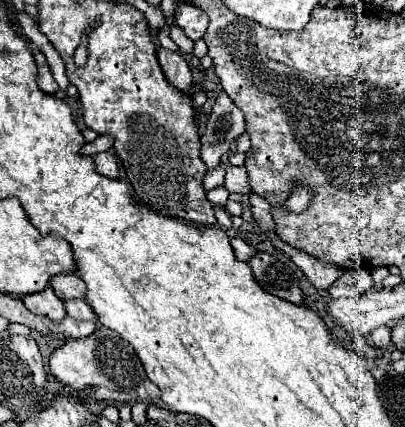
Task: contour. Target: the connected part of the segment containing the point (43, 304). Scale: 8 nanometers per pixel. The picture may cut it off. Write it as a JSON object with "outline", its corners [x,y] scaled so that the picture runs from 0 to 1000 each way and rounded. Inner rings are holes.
{"outline":[[[116,672],[116,677],[101,681],[101,686],[62,691],[62,696],[57,696],[57,710],[62,710],[62,719],[67,719],[77,733],[116,738],[116,742],[131,747],[131,752],[156,752],[160,738],[165,738],[156,705],[131,686],[126,672]]]}

